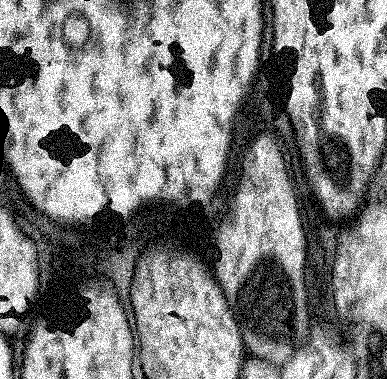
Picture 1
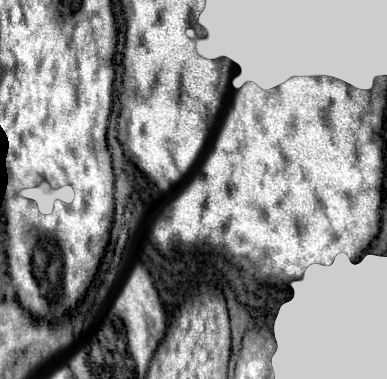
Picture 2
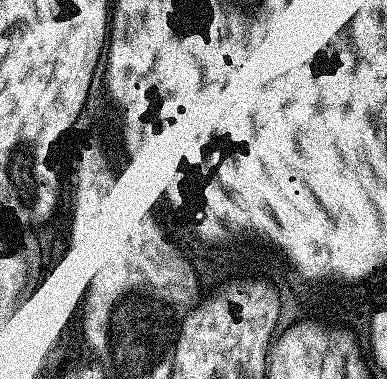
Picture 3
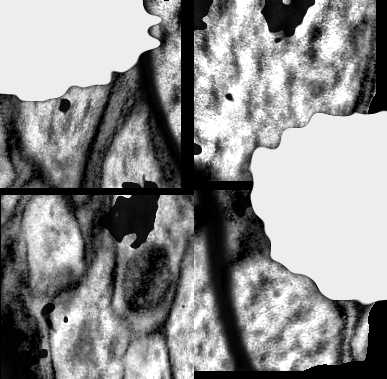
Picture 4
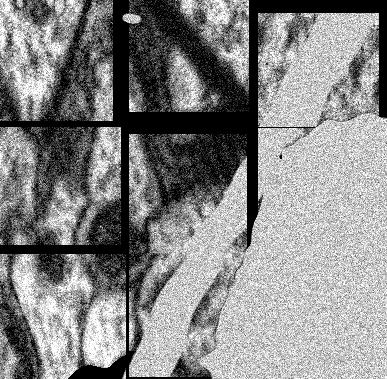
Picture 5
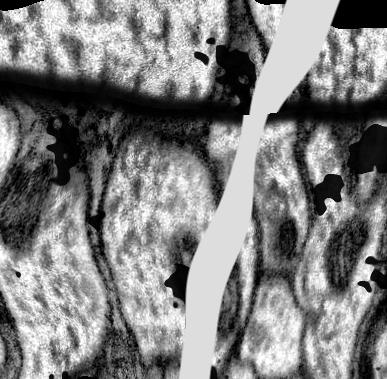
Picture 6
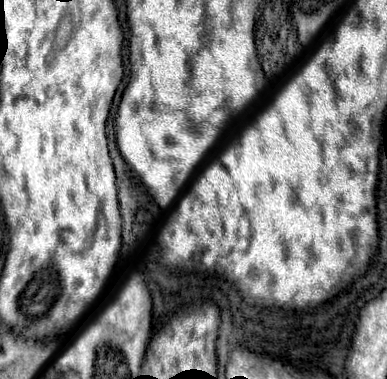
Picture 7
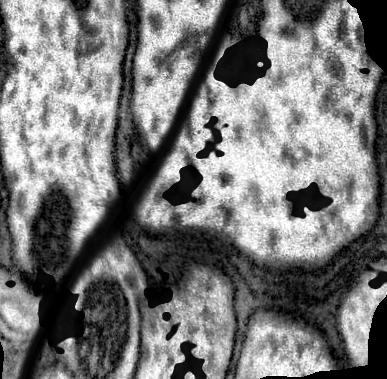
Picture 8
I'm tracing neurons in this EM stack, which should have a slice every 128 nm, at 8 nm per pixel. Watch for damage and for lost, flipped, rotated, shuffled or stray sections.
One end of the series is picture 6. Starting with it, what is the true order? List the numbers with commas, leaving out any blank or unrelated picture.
6, 5, 4, 1, 3, 8, 2, 7

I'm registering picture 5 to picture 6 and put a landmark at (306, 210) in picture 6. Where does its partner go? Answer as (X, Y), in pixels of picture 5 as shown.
(86, 204)

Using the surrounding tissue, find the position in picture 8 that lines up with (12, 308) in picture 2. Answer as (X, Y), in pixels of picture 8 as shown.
(5, 300)

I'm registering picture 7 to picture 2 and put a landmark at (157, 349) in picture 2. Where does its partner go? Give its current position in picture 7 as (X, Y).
(148, 337)

